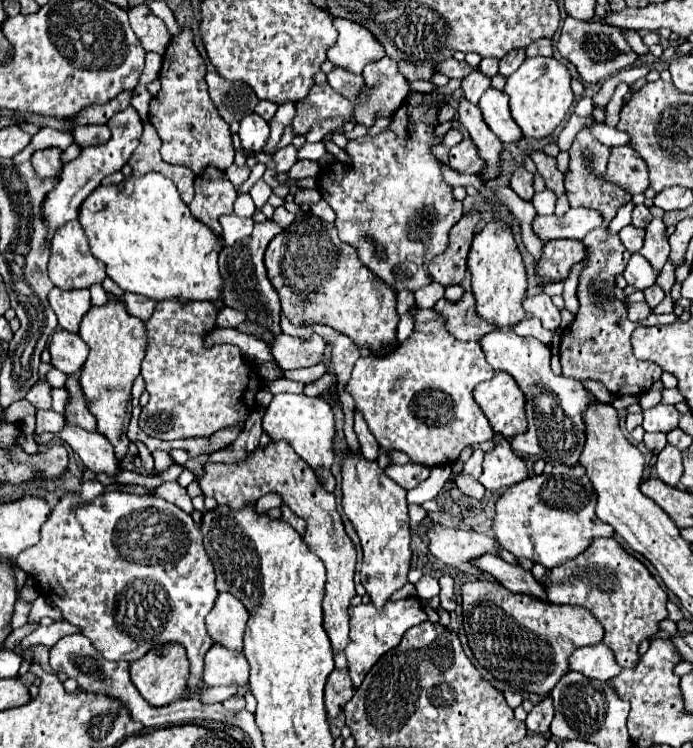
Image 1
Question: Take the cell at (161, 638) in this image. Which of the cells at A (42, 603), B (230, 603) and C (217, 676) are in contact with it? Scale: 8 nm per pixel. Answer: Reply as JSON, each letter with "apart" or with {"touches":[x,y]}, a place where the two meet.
{"A":{"touches":[54,604]},"B":{"touches":[205,620]},"C":{"touches":[204,659]}}

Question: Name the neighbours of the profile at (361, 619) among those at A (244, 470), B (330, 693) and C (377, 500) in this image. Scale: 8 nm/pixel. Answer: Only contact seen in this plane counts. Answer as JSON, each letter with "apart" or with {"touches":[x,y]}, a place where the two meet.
{"A":{"touches":[348,628]},"B":{"touches":[351,679]},"C":{"touches":[377,608]}}

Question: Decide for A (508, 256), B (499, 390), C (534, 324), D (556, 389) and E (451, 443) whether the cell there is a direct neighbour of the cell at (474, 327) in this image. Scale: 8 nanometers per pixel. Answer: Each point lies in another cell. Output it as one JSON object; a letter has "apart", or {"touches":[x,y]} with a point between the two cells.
{"A":{"touches":[479,314]},"B":"apart","C":"apart","D":{"touches":[487,333]},"E":{"touches":[448,331]}}

